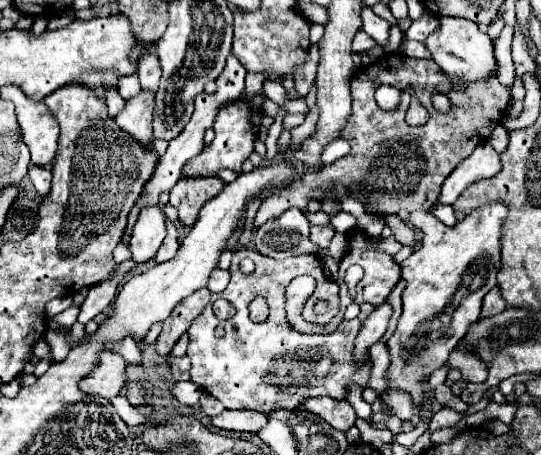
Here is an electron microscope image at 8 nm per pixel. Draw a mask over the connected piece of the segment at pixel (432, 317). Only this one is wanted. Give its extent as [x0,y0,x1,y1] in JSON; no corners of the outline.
[387,202,509,406]

